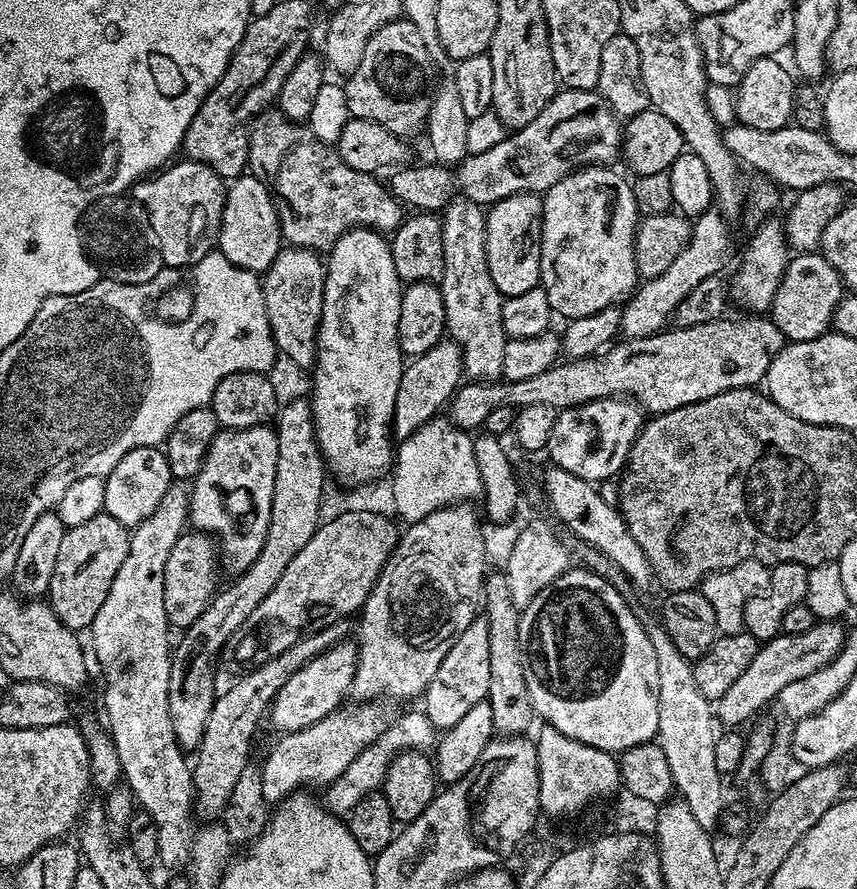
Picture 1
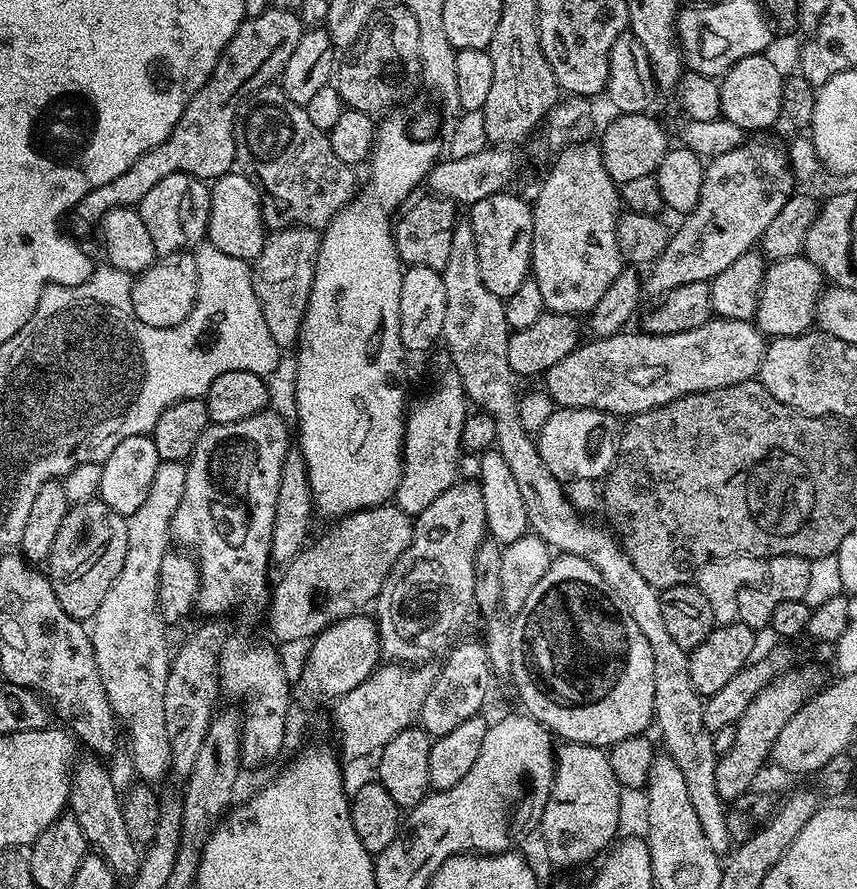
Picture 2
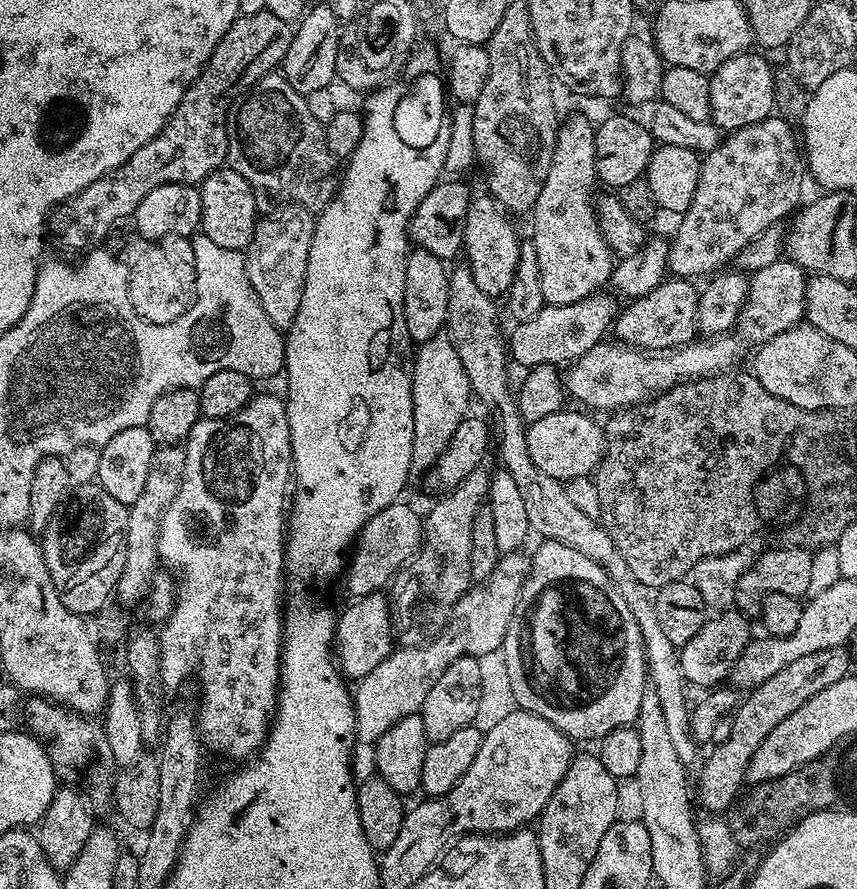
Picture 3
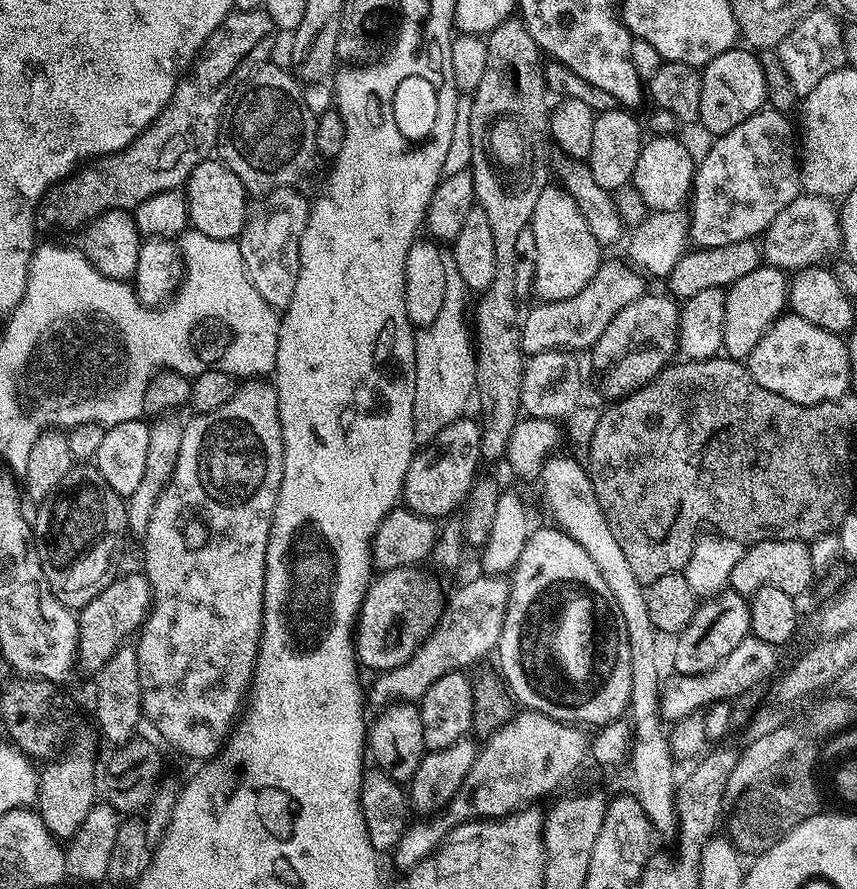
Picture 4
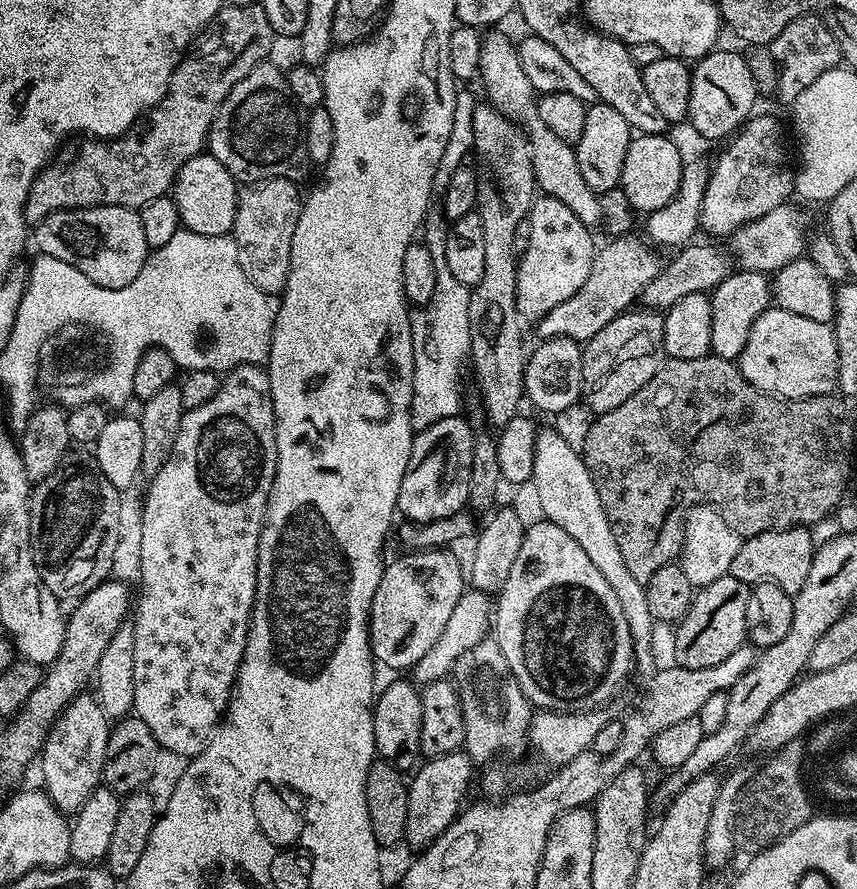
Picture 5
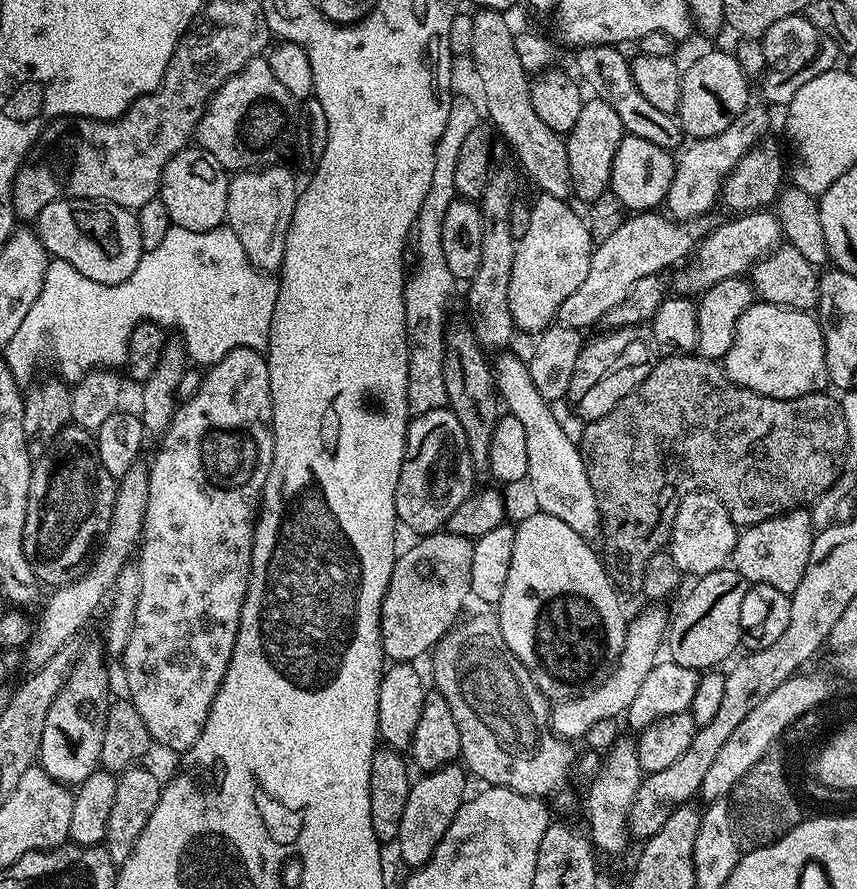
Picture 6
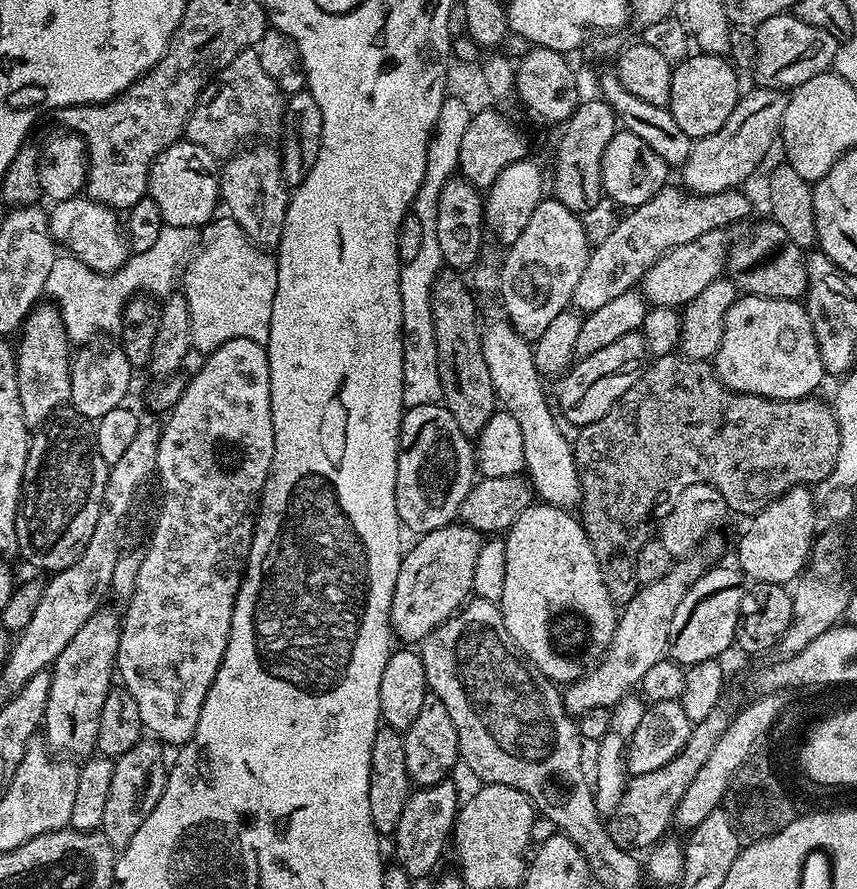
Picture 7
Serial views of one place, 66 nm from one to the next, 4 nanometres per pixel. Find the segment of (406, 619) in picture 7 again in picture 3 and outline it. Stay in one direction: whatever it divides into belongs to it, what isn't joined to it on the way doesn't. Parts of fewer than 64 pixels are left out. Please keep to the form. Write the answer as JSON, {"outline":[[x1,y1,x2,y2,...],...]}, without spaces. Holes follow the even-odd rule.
{"outline":[[383,591,372,592,351,602,353,604,344,613,336,616,334,659,349,681,358,682,394,651,394,625,390,600]]}

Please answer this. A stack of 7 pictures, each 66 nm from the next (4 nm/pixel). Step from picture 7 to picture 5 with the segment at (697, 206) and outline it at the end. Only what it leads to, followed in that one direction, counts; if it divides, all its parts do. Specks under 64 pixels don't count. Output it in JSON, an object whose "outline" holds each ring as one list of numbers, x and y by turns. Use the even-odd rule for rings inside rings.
{"outline":[[636,234,618,236,609,239,608,245,597,251,590,266,590,278,582,282,574,298,566,298,562,306,554,306,535,325,537,337,570,338,577,342,587,342,602,330,602,326,614,322,623,312,629,311,639,301,642,290,660,272,662,260,659,260,657,249,651,243,642,241]]}

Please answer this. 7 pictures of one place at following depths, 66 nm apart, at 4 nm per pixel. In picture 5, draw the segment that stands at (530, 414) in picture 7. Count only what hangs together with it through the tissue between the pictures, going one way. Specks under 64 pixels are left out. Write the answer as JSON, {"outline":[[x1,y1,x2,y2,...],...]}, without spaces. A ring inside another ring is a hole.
{"outline":[[541,427,536,434,534,442,534,470,530,481,531,487,536,487,536,500,540,503,543,519,549,520,552,524,562,526,582,550,586,550,590,562,598,566,602,578,610,582,610,590,614,590,614,595,618,598,618,603,622,606,622,614,626,618,626,626,630,626,630,638,632,639,632,655,637,669,641,668,645,674,653,671,652,665,652,627,654,621,650,614,650,606,646,602,646,590,641,580,633,574,630,566,622,562,622,550,618,550,618,538,614,538,614,530,606,518,606,510,602,506,602,498,598,498,598,490,594,490,594,478,590,478,590,470,584,465,583,455,563,436,560,432,555,432,552,428]]}

